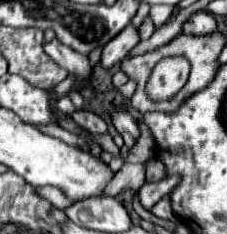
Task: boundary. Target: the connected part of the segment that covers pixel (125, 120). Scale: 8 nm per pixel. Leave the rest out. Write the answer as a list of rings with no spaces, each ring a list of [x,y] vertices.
[[[117,111],[117,113],[113,113],[111,117],[113,117],[113,123],[115,123],[119,135],[123,137],[125,145],[131,149],[131,147],[137,143],[139,135],[141,135],[139,129],[137,129],[137,121],[135,121],[129,113],[125,113],[125,111]]]

